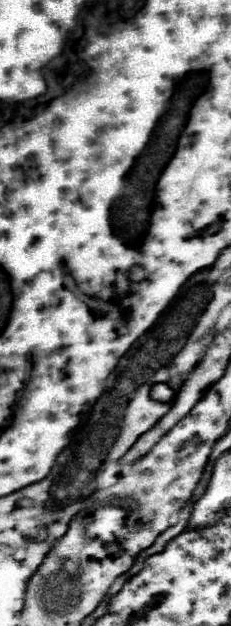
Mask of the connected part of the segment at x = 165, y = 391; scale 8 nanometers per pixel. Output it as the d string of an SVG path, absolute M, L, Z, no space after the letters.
M154 384L150 396L154 400L158 400L158 402L170 402L174 398L174 392L172 392L172 388L168 384Z

